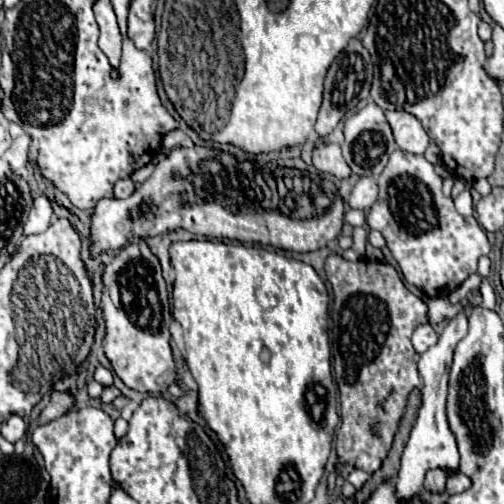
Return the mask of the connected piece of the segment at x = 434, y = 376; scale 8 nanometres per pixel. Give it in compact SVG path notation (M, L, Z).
M464 312L456 314L444 328L444 332L438 338L438 344L426 350L420 356L418 370L422 376L422 408L418 412L418 420L410 432L410 440L404 448L402 454L402 466L396 478L396 492L400 500L412 500L424 490L424 474L430 468L444 468L446 472L456 472L458 470L458 448L454 434L450 432L448 420L446 420L446 394L448 394L448 372L452 364L452 352L456 344L466 336L468 332L468 318Z

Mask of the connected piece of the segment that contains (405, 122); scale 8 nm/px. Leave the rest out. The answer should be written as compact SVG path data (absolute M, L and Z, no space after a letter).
M386 112L386 118L402 150L412 152L412 154L424 154L424 150L430 144L430 138L416 116L408 112Z

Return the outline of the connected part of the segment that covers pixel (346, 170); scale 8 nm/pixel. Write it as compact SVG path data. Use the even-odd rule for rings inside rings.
M338 144L314 146L312 148L312 164L320 172L328 172L328 174L334 174L338 178L348 178L352 174L350 166L342 158L342 152L340 152L340 146Z

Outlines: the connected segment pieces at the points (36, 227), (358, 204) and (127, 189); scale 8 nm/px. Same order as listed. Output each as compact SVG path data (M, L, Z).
M38 196L32 204L32 210L30 210L30 218L24 226L24 234L38 234L38 232L44 232L50 222L52 222L52 202L48 196Z
M360 176L360 180L354 184L352 194L348 198L350 208L358 210L368 210L378 198L378 186L372 176Z
M130 178L118 180L118 184L114 184L114 198L128 198L132 192L134 192L134 182Z

